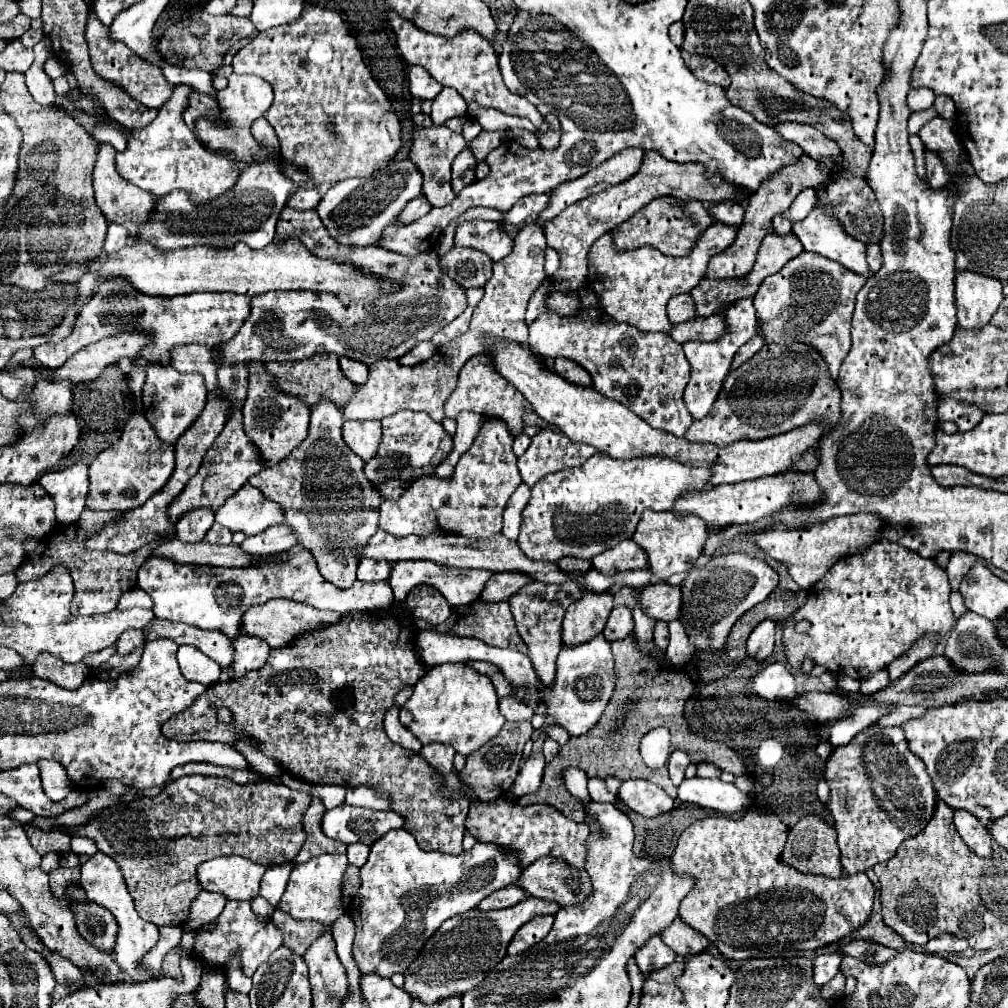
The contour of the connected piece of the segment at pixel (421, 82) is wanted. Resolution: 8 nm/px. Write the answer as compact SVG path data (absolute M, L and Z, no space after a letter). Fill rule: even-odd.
M410 67L410 93L414 97L420 97L420 99L434 99L440 91L442 91L442 85L432 79L432 75L424 69L424 67Z

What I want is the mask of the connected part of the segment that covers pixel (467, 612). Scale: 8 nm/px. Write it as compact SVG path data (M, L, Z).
M474 601L470 605L464 607L454 607L452 615L446 619L448 623L442 623L440 627L430 627L426 621L416 621L416 625L420 629L436 629L440 633L454 633L460 637L474 637L480 639L492 647L502 647L502 649L516 649L520 653L526 653L526 645L522 643L516 625L514 625L514 617L510 613L508 601L500 601L500 603L482 603L482 601Z

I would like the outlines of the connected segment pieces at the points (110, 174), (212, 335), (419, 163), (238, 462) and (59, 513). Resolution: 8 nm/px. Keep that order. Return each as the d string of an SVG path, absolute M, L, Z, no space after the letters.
M108 143L100 145L98 161L96 161L96 167L94 167L96 203L110 223L122 225L128 231L128 235L140 235L140 223L144 223L144 219L148 219L148 215L152 211L156 211L156 197L150 195L148 191L142 191L142 189L130 185L128 181L124 181L116 171L114 155L116 155L116 149L112 145L108 145Z
M104 283L102 289L82 307L76 317L74 331L60 343L44 343L34 349L34 357L50 369L58 369L82 347L90 343L120 333L126 327L136 327L144 333L154 333L154 343L144 347L142 357L153 363L170 367L168 351L174 345L188 345L188 343L204 343L206 347L226 345L234 339L234 335L244 325L250 313L250 295L236 295L236 293L192 293L192 295L178 295L178 297L148 297L126 283Z
M432 125L428 129L414 129L414 145L410 151L410 159L416 163L416 167L424 175L424 197L432 203L432 207L444 207L454 201L456 195L450 187L450 165L452 165L454 157L466 147L470 147L470 143L464 141L464 137L460 133L450 131L446 125L440 125L440 127Z
M242 407L232 409L232 415L228 415L228 423L224 425L224 431L216 437L212 447L206 451L198 473L188 481L184 491L172 501L170 505L172 521L178 521L180 515L196 507L212 507L216 511L226 501L226 497L236 493L248 481L250 475L256 475L262 471L260 457L256 455L256 447L252 449L252 441L248 439L248 435L244 435L240 411Z
M74 463L62 471L50 471L38 483L56 501L56 521L62 527L78 523L88 493L88 465Z

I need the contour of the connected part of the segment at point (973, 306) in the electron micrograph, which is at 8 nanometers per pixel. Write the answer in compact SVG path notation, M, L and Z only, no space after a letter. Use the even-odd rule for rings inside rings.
M962 271L956 275L956 309L962 329L980 329L990 323L1002 303L1000 279Z

